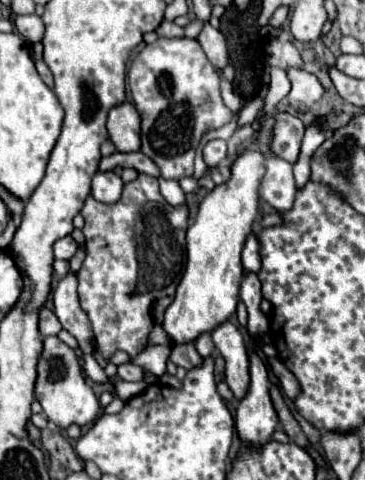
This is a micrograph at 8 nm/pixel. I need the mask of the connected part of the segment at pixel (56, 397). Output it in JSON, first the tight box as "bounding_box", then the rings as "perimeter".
{"bounding_box":[34,337,100,429],"perimeter":[[[44,337],[42,339],[44,347],[38,359],[38,377],[36,377],[36,389],[34,395],[40,401],[46,417],[56,423],[60,429],[68,429],[70,425],[84,427],[92,423],[98,415],[100,403],[92,387],[82,379],[80,375],[80,363],[76,353],[62,343],[58,337]]]}

